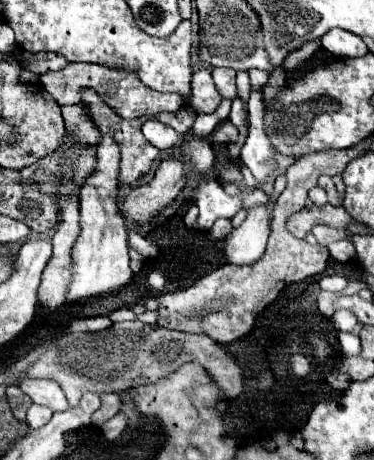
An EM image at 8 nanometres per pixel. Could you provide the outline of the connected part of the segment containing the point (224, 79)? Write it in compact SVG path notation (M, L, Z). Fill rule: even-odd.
M220 67L220 69L212 69L212 77L222 99L234 101L236 99L236 71Z

